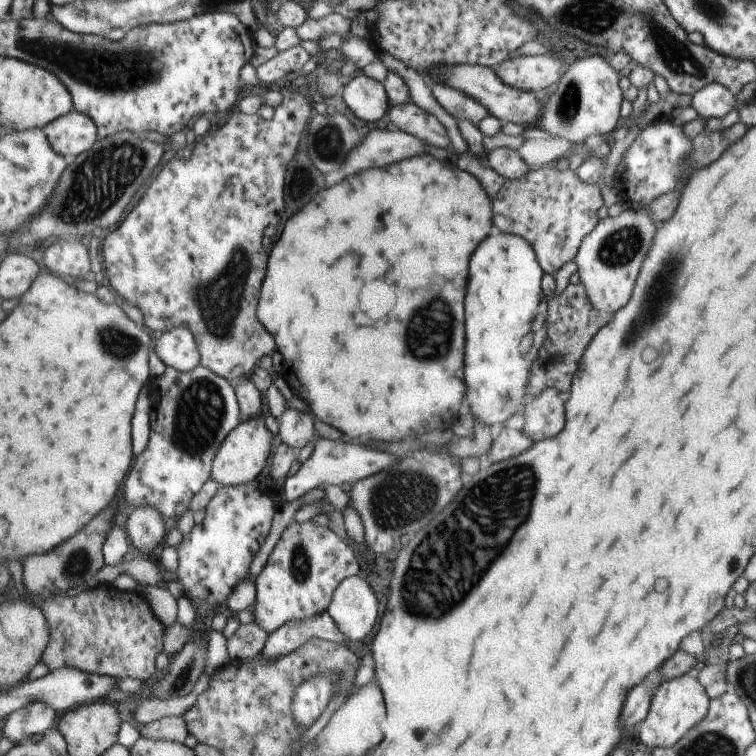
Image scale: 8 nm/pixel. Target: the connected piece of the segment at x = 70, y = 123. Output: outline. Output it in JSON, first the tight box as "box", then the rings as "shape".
{"box":[45,109,99,161],"shape":[[[73,109],[45,128],[51,146],[70,161],[91,150],[99,141],[98,123],[91,115]]]}

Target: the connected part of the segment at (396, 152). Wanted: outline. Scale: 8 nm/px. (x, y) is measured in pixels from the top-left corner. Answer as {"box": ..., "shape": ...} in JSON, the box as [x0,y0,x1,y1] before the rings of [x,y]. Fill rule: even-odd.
{"box":[344,124,425,170],"shape":[[[388,124],[381,129],[369,131],[352,150],[352,153],[349,153],[349,158],[347,158],[347,162],[344,162],[344,166],[347,170],[367,170],[367,168],[375,168],[375,166],[389,166],[389,164],[395,164],[395,162],[425,153],[425,144],[423,143],[425,142],[420,138],[393,124]]]}

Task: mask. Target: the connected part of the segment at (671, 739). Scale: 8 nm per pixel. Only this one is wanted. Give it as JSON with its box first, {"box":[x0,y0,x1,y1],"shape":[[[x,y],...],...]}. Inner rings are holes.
{"box":[637,673,708,750],"shape":[[[687,673],[658,683],[652,692],[646,715],[637,729],[639,742],[642,742],[647,750],[670,747],[705,716],[708,699],[704,686]]]}

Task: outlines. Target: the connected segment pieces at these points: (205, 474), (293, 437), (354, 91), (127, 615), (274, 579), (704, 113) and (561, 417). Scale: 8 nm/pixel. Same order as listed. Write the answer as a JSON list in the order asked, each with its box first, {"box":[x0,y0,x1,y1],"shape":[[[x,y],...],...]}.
[{"box":[124,365,244,525],"shape":[[[199,365],[188,373],[166,367],[162,375],[153,379],[152,384],[149,398],[153,402],[153,417],[150,420],[149,441],[143,454],[135,458],[135,470],[131,470],[131,478],[127,478],[127,486],[124,486],[124,499],[131,509],[146,505],[157,508],[166,522],[173,525],[189,512],[194,496],[211,480],[214,460],[221,445],[244,418],[235,384],[205,365]]]},{"box":[277,407,318,450],"shape":[[[291,407],[284,410],[277,422],[282,442],[297,450],[318,437],[312,412]]]},{"box":[341,75,390,122],"shape":[[[357,75],[346,84],[341,95],[348,108],[358,118],[367,122],[386,120],[390,98],[384,82]]]},{"box":[42,584,166,680],"shape":[[[111,584],[98,585],[74,597],[61,595],[42,604],[51,622],[51,642],[42,662],[49,670],[73,667],[109,677],[149,680],[163,650],[166,627],[155,616],[147,598],[137,589],[117,590]]]},{"box":[251,520,361,634],"shape":[[[310,520],[287,526],[263,570],[256,577],[256,596],[251,602],[255,623],[269,634],[291,621],[313,618],[328,610],[339,585],[361,572],[355,548],[329,526]]]},{"box":[689,83,735,119],"shape":[[[711,83],[700,88],[689,99],[701,119],[716,119],[725,116],[735,106],[735,97],[723,85]]]},{"box":[524,388,565,440],"shape":[[[555,388],[545,389],[541,396],[529,402],[524,412],[525,434],[533,436],[535,440],[543,436],[555,436],[565,428],[565,404],[559,400],[559,394]]]}]

